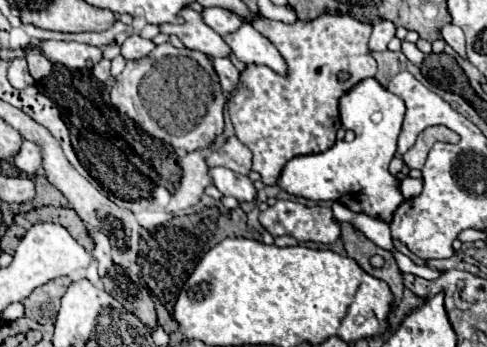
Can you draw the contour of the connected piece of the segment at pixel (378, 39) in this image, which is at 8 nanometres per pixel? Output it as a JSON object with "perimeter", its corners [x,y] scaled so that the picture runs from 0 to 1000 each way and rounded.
{"perimeter":[[[776,55],[764,66],[764,78],[768,84],[764,84],[764,107],[760,107],[760,141],[764,147],[789,147],[813,95],[813,72],[805,61]]]}

